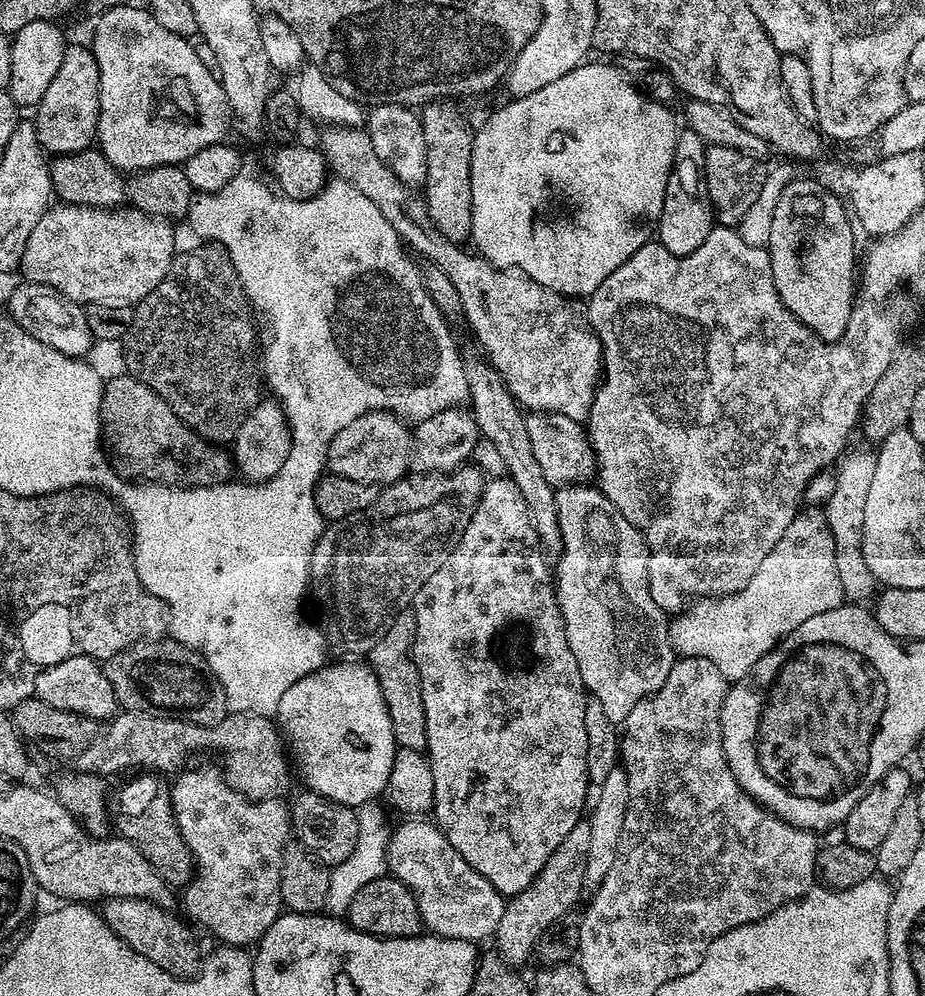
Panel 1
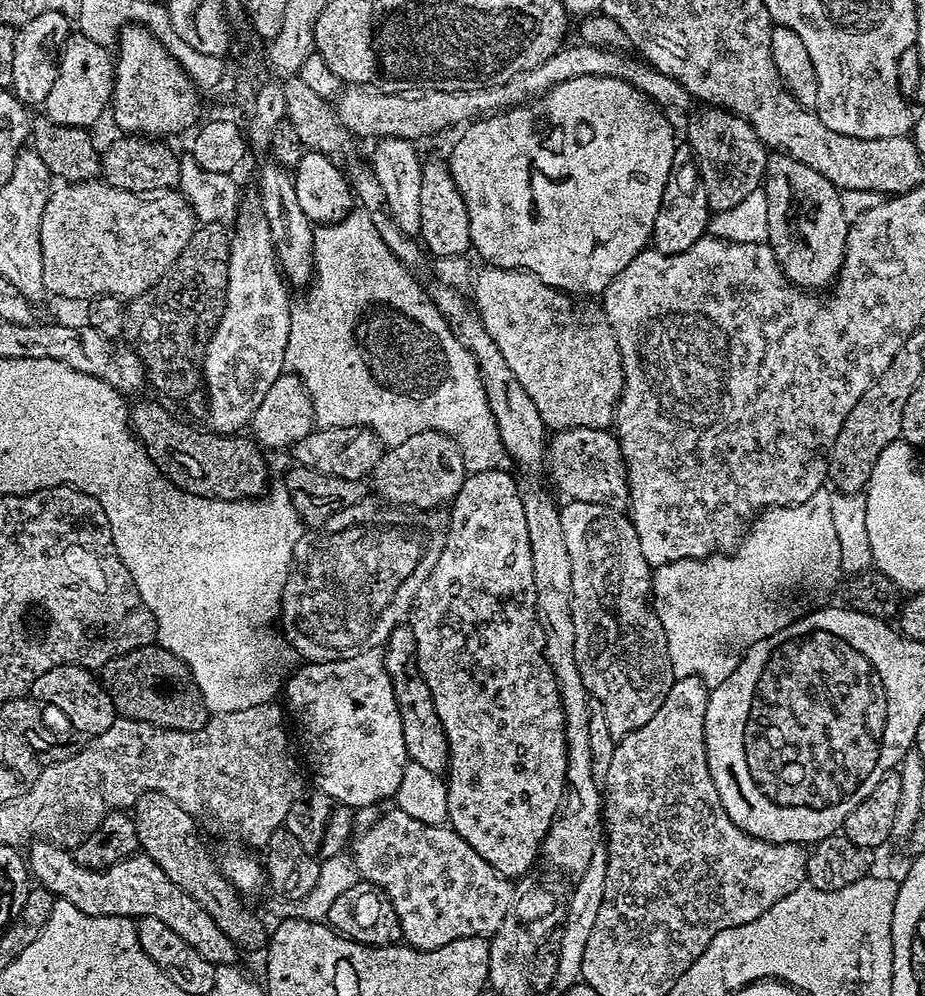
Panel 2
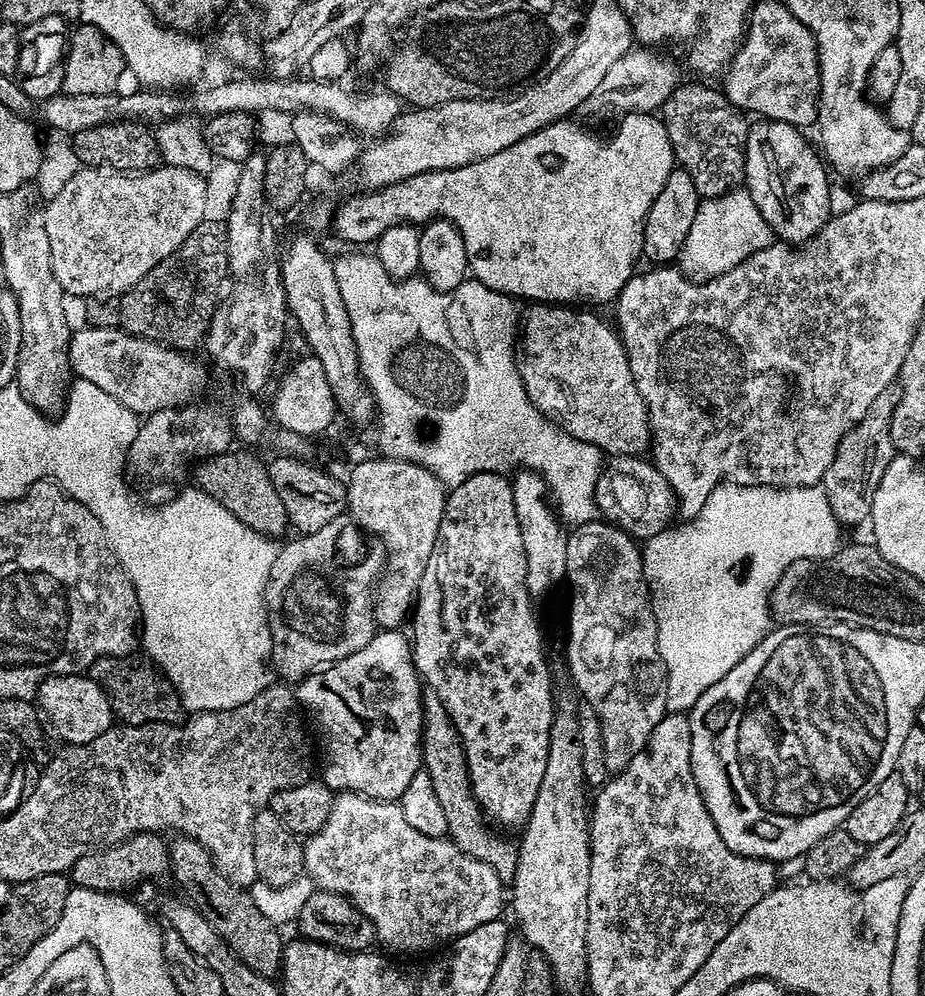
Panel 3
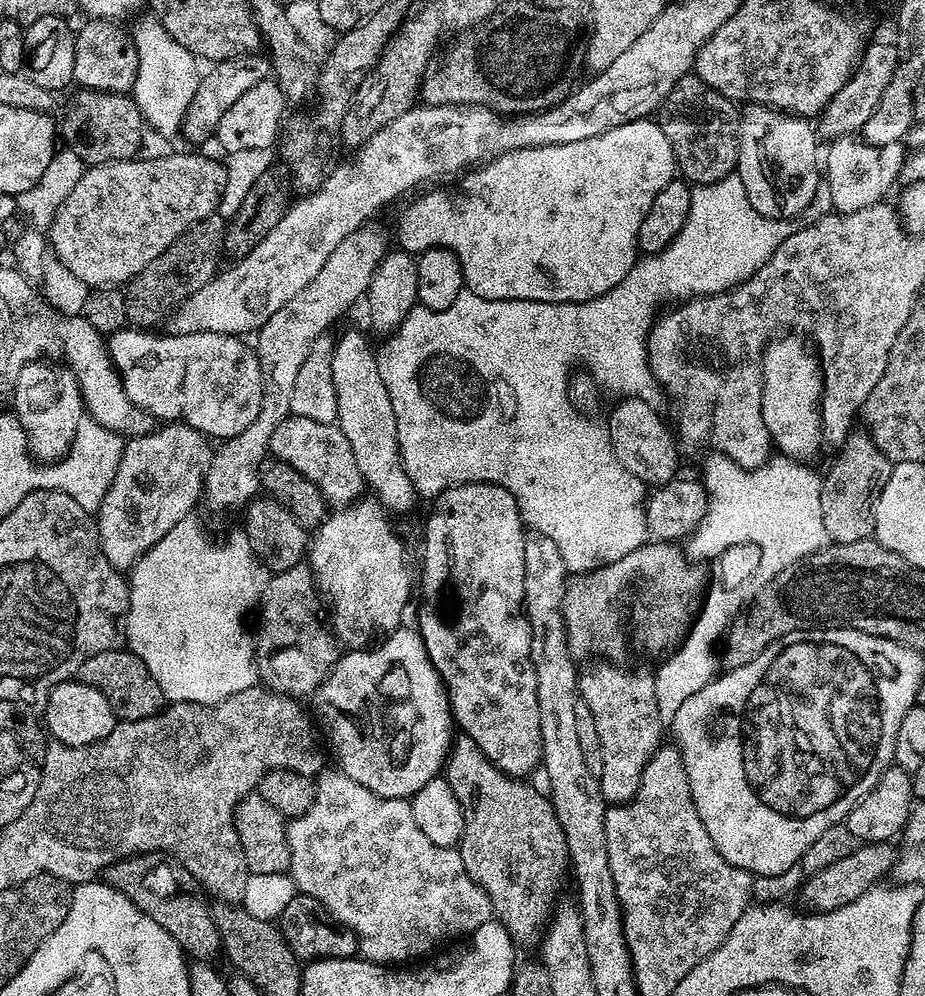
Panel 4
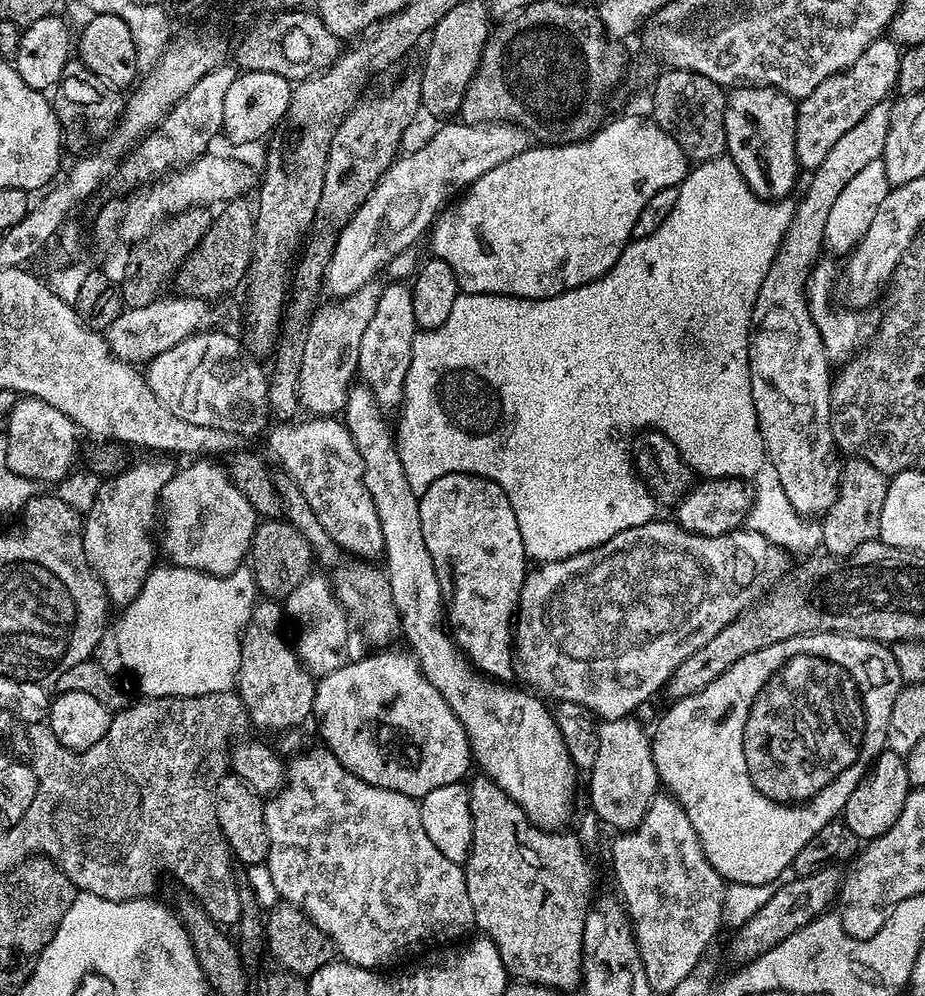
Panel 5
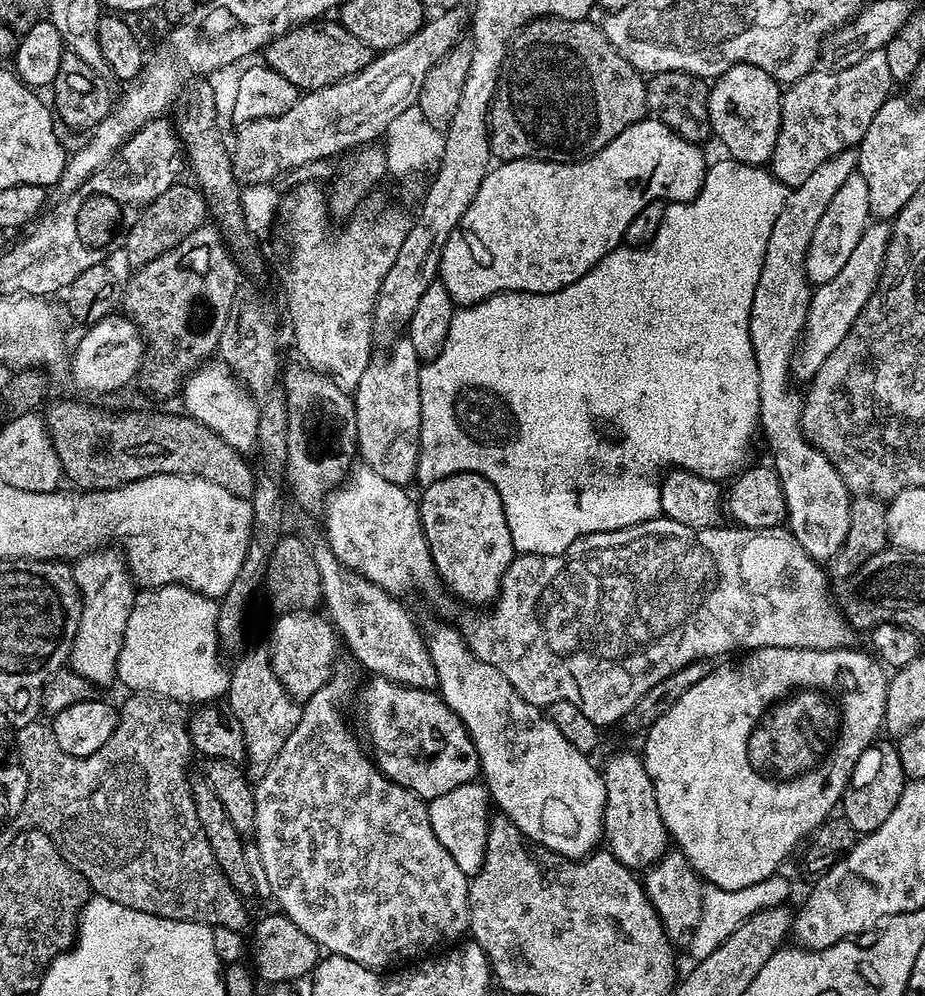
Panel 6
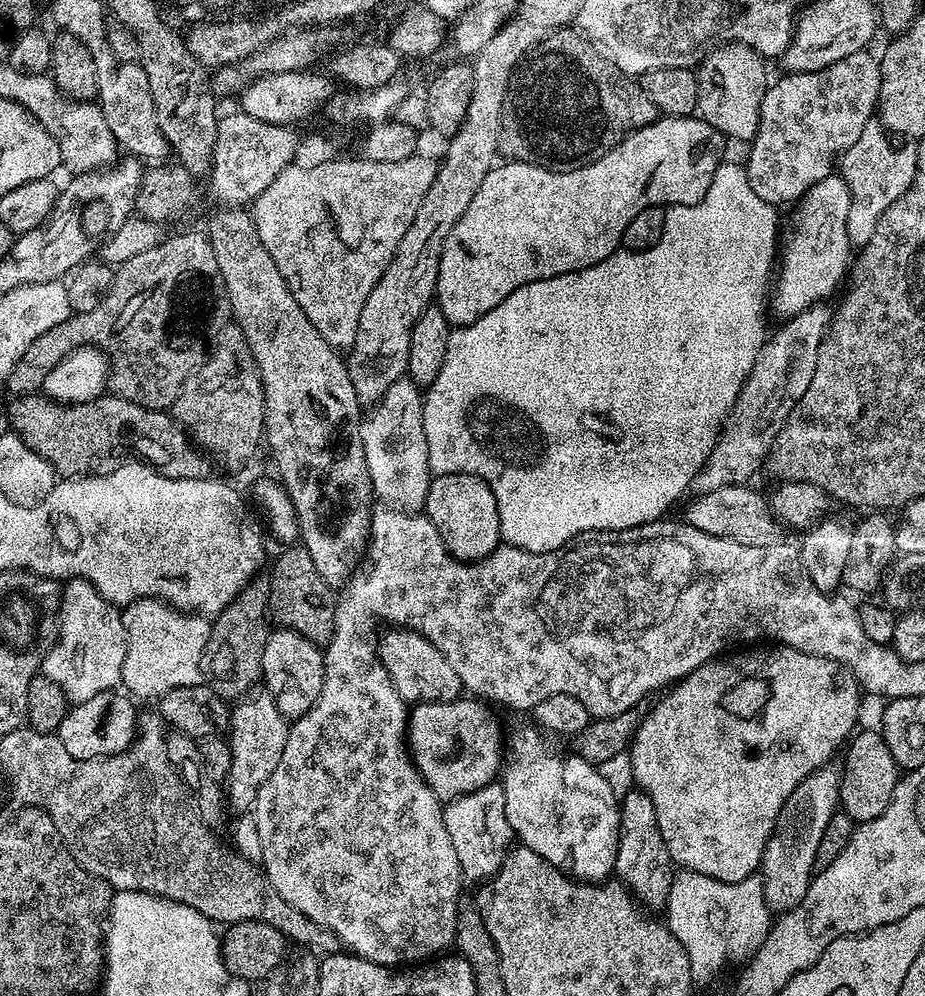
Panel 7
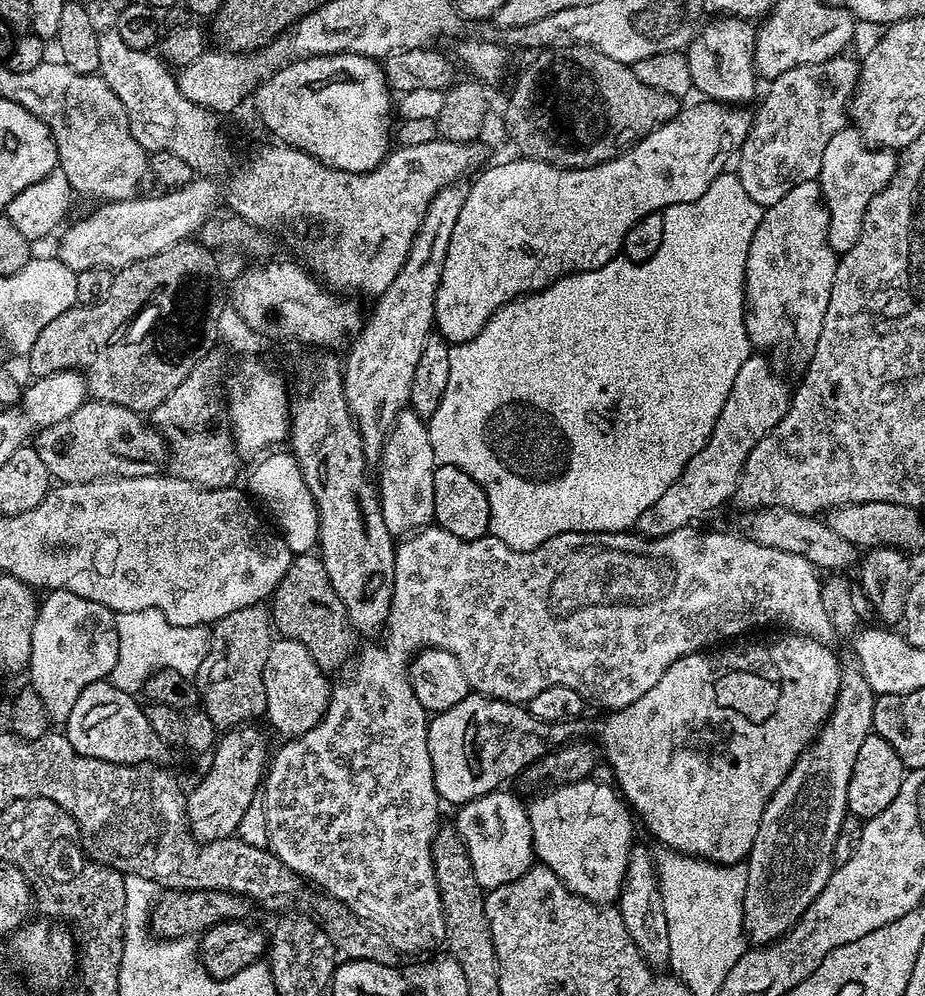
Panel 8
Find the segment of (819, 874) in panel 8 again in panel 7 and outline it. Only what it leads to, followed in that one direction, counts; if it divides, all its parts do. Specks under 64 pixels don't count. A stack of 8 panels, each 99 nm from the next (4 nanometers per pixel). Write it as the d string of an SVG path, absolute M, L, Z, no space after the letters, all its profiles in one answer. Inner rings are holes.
M831 767L816 768L809 772L807 778L793 790L790 798L784 803L768 836L760 859L758 877L760 876L764 902L773 913L783 914L795 906L806 894L817 871L823 835L830 826L830 820L838 815L840 803L842 772L839 767Z

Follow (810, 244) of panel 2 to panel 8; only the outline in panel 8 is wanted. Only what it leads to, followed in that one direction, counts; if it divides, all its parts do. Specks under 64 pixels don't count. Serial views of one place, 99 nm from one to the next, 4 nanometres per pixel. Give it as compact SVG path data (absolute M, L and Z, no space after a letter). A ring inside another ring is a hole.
M724 16L705 23L686 49L693 89L697 93L700 91L701 97L721 104L747 105L747 100L756 92L758 81L758 73L752 63L755 49L756 28L749 21L738 16Z

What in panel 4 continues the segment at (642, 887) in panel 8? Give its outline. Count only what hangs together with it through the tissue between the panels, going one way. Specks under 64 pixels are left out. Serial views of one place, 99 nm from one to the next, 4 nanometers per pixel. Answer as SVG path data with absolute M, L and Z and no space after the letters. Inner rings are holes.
M606 662L590 665L579 673L579 697L586 702L597 723L602 745L601 792L608 804L632 800L641 785L645 762L660 747L662 725L656 706L654 674L649 670L620 669Z

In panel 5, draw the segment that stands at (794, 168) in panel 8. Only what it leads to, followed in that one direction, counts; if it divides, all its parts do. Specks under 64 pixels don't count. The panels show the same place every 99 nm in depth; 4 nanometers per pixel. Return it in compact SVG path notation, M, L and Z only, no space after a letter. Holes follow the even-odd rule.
M881 36L859 55L859 58L838 75L831 75L820 83L810 95L797 103L796 111L796 163L801 169L816 169L830 154L830 146L860 122L874 108L883 103L887 94L896 88L901 49L891 37Z

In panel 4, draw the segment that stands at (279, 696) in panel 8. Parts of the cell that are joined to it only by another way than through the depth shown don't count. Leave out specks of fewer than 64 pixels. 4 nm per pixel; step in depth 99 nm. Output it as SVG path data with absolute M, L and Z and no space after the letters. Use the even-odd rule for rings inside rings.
M361 498L356 501L355 504L350 504L341 507L339 510L333 511L333 514L325 515L324 521L322 521L318 527L315 529L314 535L310 540L310 547L306 553L306 563L309 568L312 569L312 578L316 581L316 587L323 599L332 607L332 624L330 620L330 628L334 633L337 641L343 642L348 646L360 646L364 640L364 635L367 632L372 632L376 628L376 620L380 620L381 633L387 634L396 631L397 628L401 627L402 621L400 620L404 616L404 611L408 608L408 599L412 596L412 588L414 592L414 572L408 569L408 552L404 549L404 544L400 541L400 536L398 533L392 529L392 524L388 519L390 519L389 513L380 505L379 500L375 498Z

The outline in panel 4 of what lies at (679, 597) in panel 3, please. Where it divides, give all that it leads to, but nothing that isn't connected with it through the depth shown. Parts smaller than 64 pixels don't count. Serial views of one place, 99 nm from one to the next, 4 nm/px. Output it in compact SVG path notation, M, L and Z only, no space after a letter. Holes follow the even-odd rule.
M708 454L704 460L702 483L711 497L703 518L687 537L687 555L696 562L717 559L734 545L753 543L761 547L762 560L768 570L783 570L802 558L814 554L829 543L826 525L822 522L821 473L811 472L807 463L783 454L773 455L761 468L751 470L738 466L728 456ZM717 599L705 600L700 612L692 623L687 635L666 657L658 670L654 672L656 706L661 725L670 726L678 714L682 703L691 695L704 689L715 679L718 668L718 656L714 654L714 646L719 643L732 620L729 605Z

